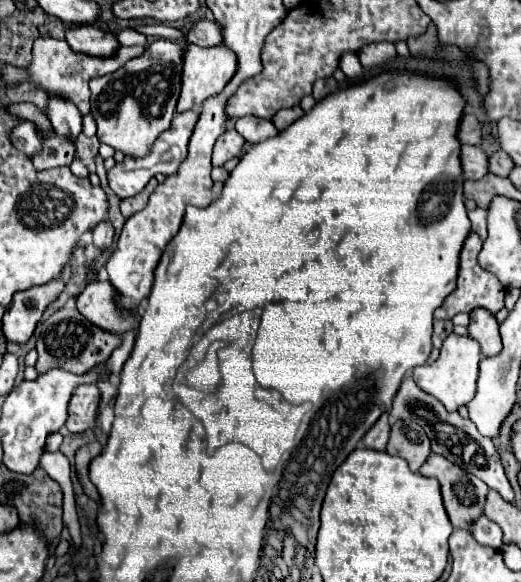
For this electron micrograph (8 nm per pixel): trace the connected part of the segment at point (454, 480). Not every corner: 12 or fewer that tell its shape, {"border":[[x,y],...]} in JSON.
{"border":[[437,454],[419,472],[439,480],[451,524],[469,530],[487,484]]}

